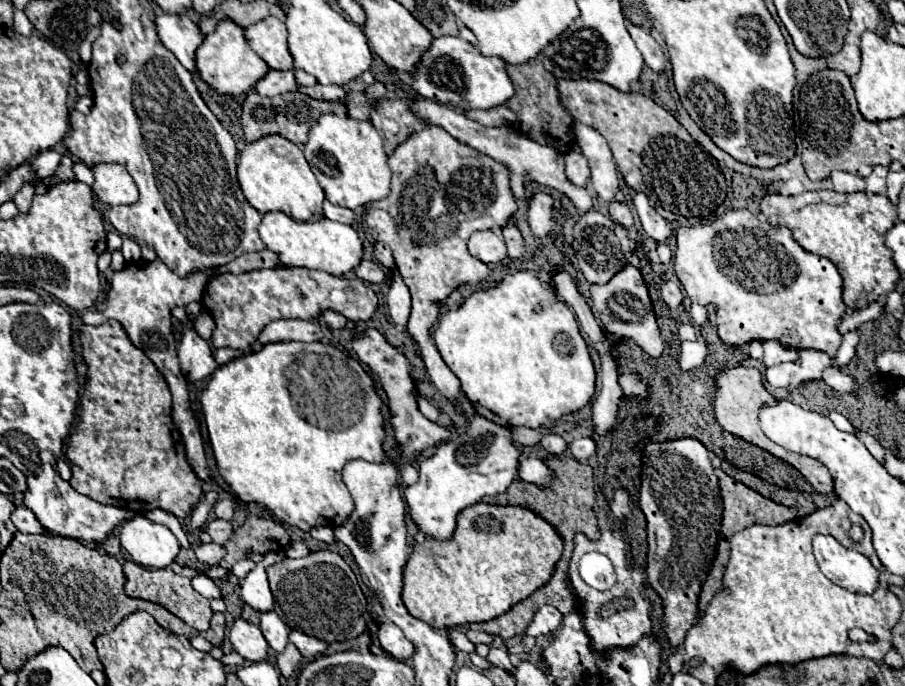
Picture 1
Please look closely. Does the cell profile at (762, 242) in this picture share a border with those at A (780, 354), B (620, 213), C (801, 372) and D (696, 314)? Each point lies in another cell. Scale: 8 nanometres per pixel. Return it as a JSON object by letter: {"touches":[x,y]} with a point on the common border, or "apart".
{"A":{"touches":[781,343]},"B":"apart","C":{"touches":[818,350]},"D":{"touches":[697,303]}}

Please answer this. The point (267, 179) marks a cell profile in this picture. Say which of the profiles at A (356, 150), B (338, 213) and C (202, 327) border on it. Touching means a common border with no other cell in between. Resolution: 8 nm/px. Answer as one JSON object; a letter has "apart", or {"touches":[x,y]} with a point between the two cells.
{"A":{"touches":[313,172]},"B":{"touches":[322,208]},"C":"apart"}

